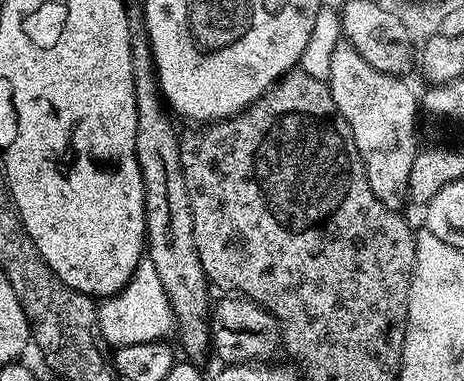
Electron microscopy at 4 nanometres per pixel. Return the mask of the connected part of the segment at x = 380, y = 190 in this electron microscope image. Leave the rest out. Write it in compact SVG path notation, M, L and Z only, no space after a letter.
M341 39L338 41L335 51L331 54L330 75L327 80L331 95L335 99L335 107L339 107L339 111L343 115L343 119L347 119L347 127L351 127L351 135L355 139L355 147L361 156L361 162L365 168L367 175L367 183L371 183L371 191L375 191L375 199L379 199L379 203L383 203L389 209L400 210L401 204L406 204L407 194L409 192L409 180L411 179L411 163L415 163L419 147L417 143L417 117L419 121L419 97L409 90L409 85L400 76L384 73L383 71L375 71L375 67L371 67L371 63L367 63L367 59L363 59L363 55L359 55L359 51L355 51L355 47L351 47L351 43Z

